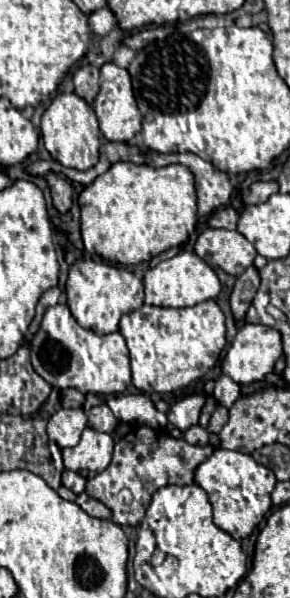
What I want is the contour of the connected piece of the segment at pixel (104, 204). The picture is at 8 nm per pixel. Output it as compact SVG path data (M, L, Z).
M119 161L113 163L109 167L107 173L99 175L91 185L87 185L83 189L83 193L79 195L79 207L81 207L81 239L83 242L84 250L91 256L99 256L101 259L109 263L117 263L117 265L137 265L143 261L151 261L153 257L157 257L159 253L183 245L189 235L195 231L195 223L197 223L197 195L195 195L195 179L193 173L185 167L185 165L167 165L167 167L151 167L151 165L135 165L135 163L127 163L127 161Z

